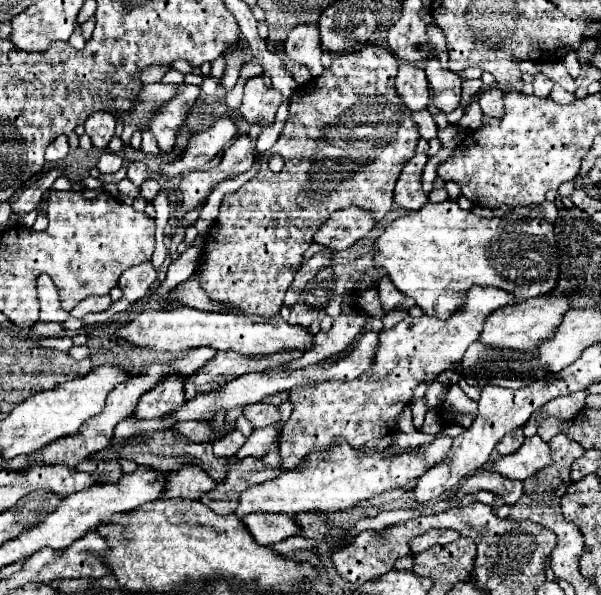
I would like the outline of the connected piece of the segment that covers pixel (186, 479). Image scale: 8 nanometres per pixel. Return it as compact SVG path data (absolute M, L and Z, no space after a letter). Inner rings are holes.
M186 466L180 472L168 474L166 476L168 488L164 488L164 498L190 498L190 500L200 500L204 492L210 492L216 482L210 478L208 472L204 472L198 466Z

